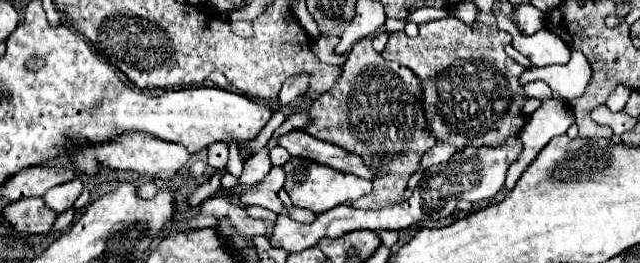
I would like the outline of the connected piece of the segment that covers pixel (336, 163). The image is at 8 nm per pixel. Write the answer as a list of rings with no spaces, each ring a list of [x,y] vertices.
[[[293,130],[283,134],[279,138],[279,146],[283,146],[295,158],[305,158],[305,160],[329,166],[333,170],[359,174],[361,178],[367,178],[367,180],[375,176],[375,170],[365,166],[359,156],[347,154],[345,150],[339,150],[339,146],[331,146],[329,142],[319,142],[317,138],[311,138],[303,130]]]

